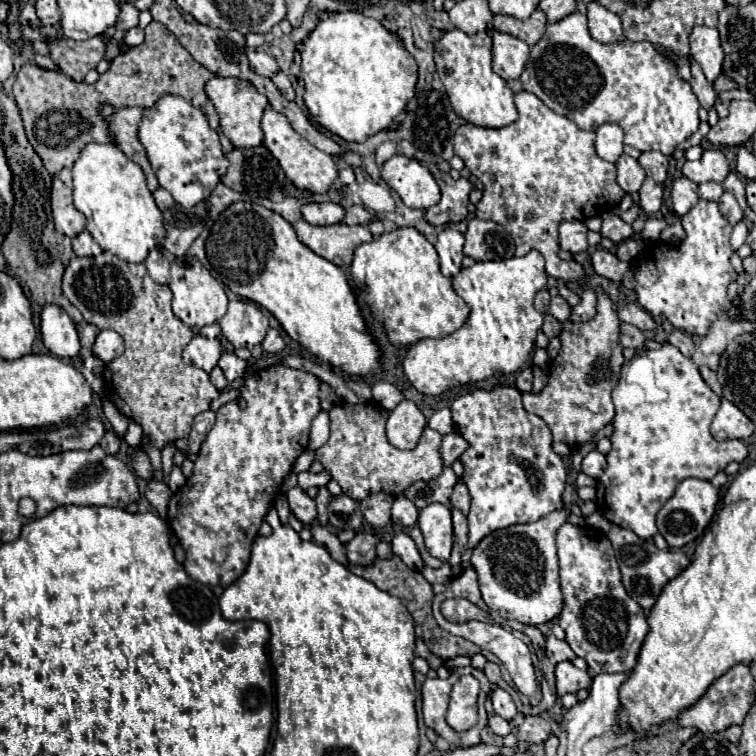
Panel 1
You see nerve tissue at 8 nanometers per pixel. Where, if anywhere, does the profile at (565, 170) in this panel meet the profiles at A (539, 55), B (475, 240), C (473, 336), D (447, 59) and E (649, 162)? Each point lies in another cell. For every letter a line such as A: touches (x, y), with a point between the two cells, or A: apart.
A: touches (558, 113)
B: touches (503, 227)
C: touches (541, 255)
D: touches (498, 127)
E: apart

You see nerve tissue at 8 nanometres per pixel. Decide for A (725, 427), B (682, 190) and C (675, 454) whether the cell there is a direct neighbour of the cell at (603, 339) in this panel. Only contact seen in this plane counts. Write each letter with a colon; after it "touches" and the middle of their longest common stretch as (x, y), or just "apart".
A: apart
B: apart
C: touches (612, 391)

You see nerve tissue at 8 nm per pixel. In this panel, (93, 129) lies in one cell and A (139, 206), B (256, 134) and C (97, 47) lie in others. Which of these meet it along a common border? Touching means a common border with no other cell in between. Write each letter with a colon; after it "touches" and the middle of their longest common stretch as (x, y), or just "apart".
A: touches (85, 146)
B: touches (211, 101)
C: touches (69, 77)

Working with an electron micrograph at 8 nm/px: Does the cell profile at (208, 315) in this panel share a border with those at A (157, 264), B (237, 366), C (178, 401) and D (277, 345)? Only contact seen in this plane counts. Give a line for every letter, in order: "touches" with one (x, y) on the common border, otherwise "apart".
A: touches (169, 270)
B: apart
C: touches (173, 312)
D: apart

